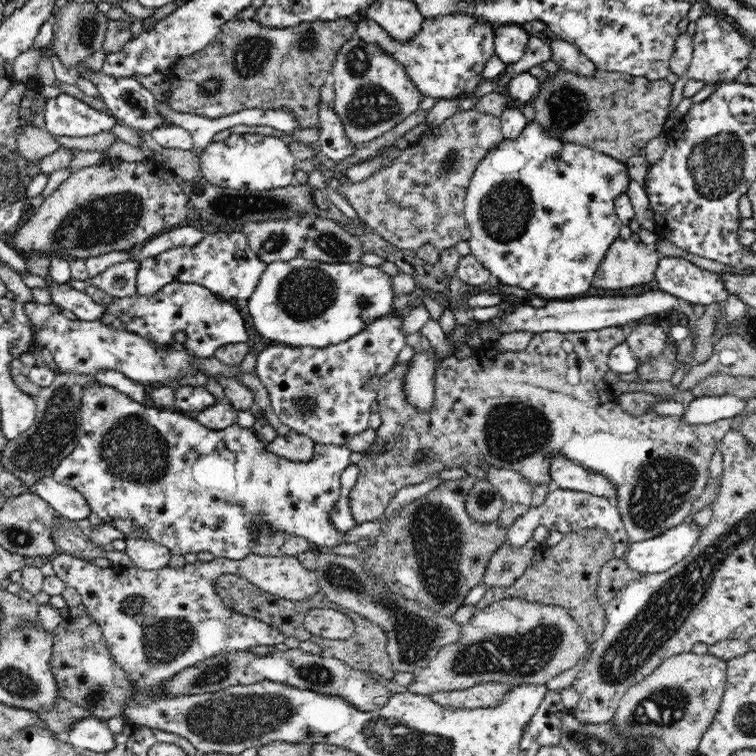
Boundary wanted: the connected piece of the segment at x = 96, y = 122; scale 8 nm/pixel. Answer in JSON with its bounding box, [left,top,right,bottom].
[43,92,117,136]

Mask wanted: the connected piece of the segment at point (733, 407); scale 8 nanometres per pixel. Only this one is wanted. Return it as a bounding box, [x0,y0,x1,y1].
[682,394,747,425]

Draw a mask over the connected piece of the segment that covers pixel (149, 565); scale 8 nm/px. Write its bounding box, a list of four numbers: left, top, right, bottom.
[125,539,172,570]

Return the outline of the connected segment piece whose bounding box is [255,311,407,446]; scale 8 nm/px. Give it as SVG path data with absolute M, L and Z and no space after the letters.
M392 311L373 320L363 331L338 344L329 344L322 348L270 344L259 352L255 375L268 390L272 408L280 422L291 430L305 434L315 443L336 446L346 445L352 436L370 427L370 406L376 401L379 379L392 370L398 353L406 346L406 333L402 331L404 315L407 315L407 311Z

